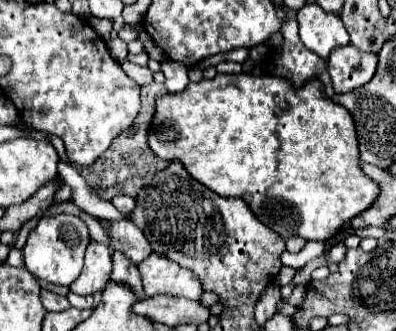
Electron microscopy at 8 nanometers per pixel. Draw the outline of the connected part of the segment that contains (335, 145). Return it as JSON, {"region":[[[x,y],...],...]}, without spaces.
{"region":[[[217,73],[213,79],[201,79],[199,83],[189,83],[181,93],[159,95],[157,103],[155,103],[155,115],[153,115],[149,133],[147,133],[149,149],[153,151],[155,157],[165,159],[165,161],[181,161],[183,167],[189,171],[189,175],[195,181],[199,181],[201,185],[205,185],[207,189],[215,191],[221,197],[243,199],[249,205],[249,209],[253,211],[253,215],[263,225],[267,225],[275,233],[279,233],[283,239],[299,235],[305,241],[325,241],[325,239],[337,235],[337,231],[343,225],[347,225],[355,215],[363,213],[379,195],[379,187],[359,167],[357,139],[355,137],[357,137],[357,133],[355,133],[355,127],[353,127],[353,117],[349,115],[349,111],[345,111],[345,107],[333,103],[329,97],[323,95],[321,81],[309,81],[303,87],[293,89],[293,85],[287,79],[271,77],[271,75],[247,75],[247,73],[239,73],[239,75]]]}

